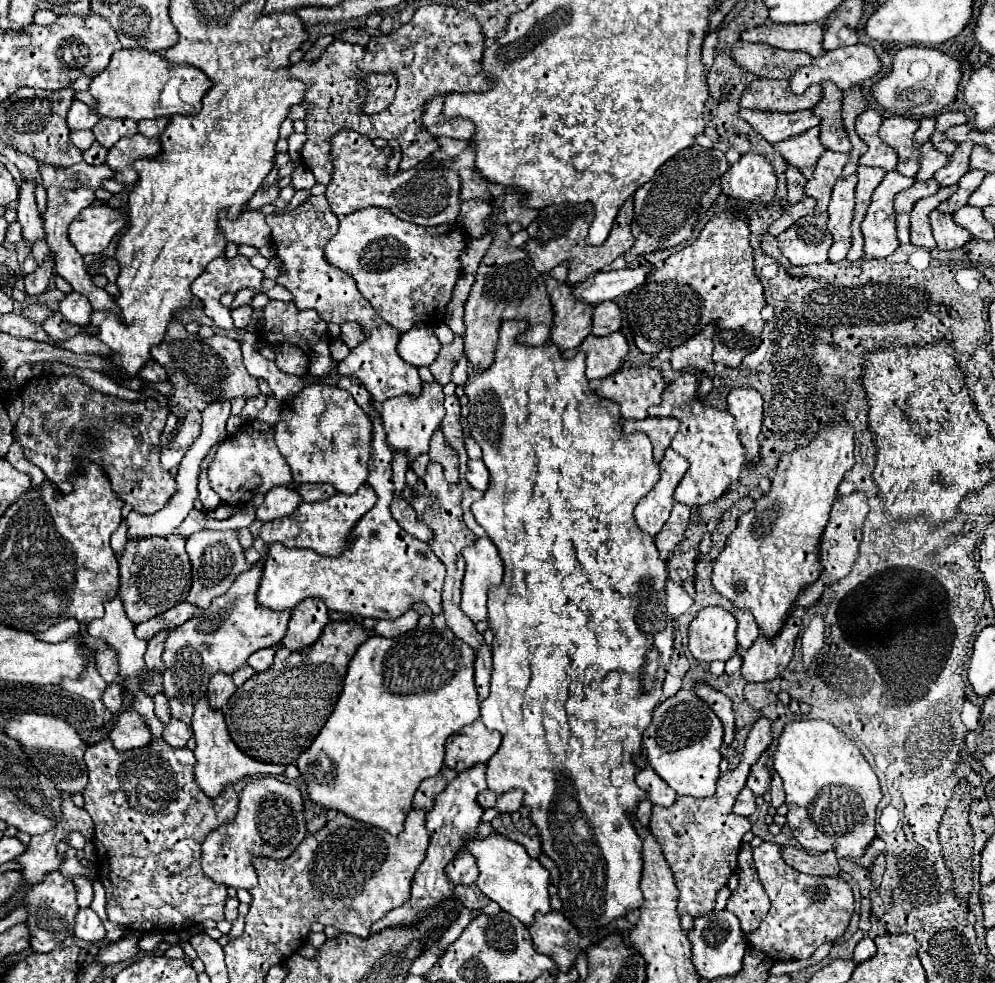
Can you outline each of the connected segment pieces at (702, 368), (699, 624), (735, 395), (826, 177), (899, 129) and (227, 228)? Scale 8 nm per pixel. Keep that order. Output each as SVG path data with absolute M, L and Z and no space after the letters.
M708 325L708 329L702 329L696 337L691 337L678 347L672 349L672 369L684 371L694 369L700 375L708 373L712 377L712 352L714 348L713 337L716 325Z
M706 607L690 623L690 653L698 661L728 661L736 647L736 617L730 611Z
M736 387L728 395L728 413L736 417L736 429L746 449L746 461L760 457L760 425L762 425L762 395L752 387Z
M826 151L820 157L814 177L806 185L806 195L814 197L818 201L818 205L814 209L816 215L820 215L828 209L832 187L834 187L838 175L842 173L844 165L848 163L848 157L850 157L850 153L836 153L836 151Z
M892 115L884 119L880 127L880 137L884 143L896 149L898 153L898 173L906 177L914 177L918 173L918 161L920 161L920 151L914 145L914 131L918 129L916 119L906 119L900 115Z
M244 209L238 219L226 219L226 213L220 213L220 231L224 233L226 241L234 241L236 245L246 243L252 247L266 247L270 245L270 227L262 211Z

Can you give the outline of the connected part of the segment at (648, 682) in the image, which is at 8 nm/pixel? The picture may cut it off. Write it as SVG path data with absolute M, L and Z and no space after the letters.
M504 321L500 325L500 341L496 349L496 359L488 369L472 369L468 373L468 381L464 385L464 393L468 397L470 413L468 425L470 435L482 447L482 461L490 471L490 483L484 491L484 497L472 503L472 513L476 521L484 527L486 535L498 547L500 557L504 561L504 579L500 585L490 589L488 597L488 621L494 631L492 655L494 655L494 669L492 669L492 683L490 695L480 705L482 721L488 729L496 729L502 733L502 745L494 753L494 757L486 763L486 781L488 789L502 795L510 789L522 789L524 805L530 807L530 819L540 831L542 851L556 861L562 883L558 885L558 895L564 903L562 911L572 921L582 937L588 937L592 943L606 937L606 931L598 931L606 927L616 917L624 915L628 909L640 907L642 891L640 891L640 873L642 873L642 841L638 839L630 813L636 813L636 805L646 795L634 785L634 777L638 773L636 763L632 761L634 755L642 751L642 735L644 729L652 721L652 711L656 703L660 703L660 689L666 677L666 667L672 655L674 643L674 627L672 617L666 611L666 581L668 571L666 563L660 559L656 551L654 537L640 531L634 519L636 503L658 483L660 467L652 459L652 443L644 433L622 433L620 427L620 407L610 401L598 397L584 375L584 353L578 353L574 359L564 359L560 349L552 343L530 347L518 343L518 335L528 329L528 321Z

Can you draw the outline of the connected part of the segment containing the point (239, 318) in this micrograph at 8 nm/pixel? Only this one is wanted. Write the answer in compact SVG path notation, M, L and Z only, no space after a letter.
M250 306L232 309L231 316L232 321L234 321L234 327L236 327L236 329L245 328L251 321L252 312L253 310Z

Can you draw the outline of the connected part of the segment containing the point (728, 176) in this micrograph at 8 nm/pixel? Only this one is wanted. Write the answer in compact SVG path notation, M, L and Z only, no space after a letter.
M760 153L742 155L722 177L722 191L744 203L768 203L776 193L776 175Z

